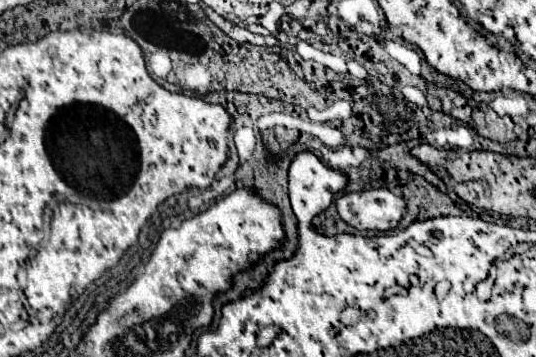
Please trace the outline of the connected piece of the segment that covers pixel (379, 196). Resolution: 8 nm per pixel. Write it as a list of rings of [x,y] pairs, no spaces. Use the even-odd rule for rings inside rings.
[[[385,188],[337,196],[339,216],[357,230],[393,230],[401,220],[403,208],[405,200]]]

